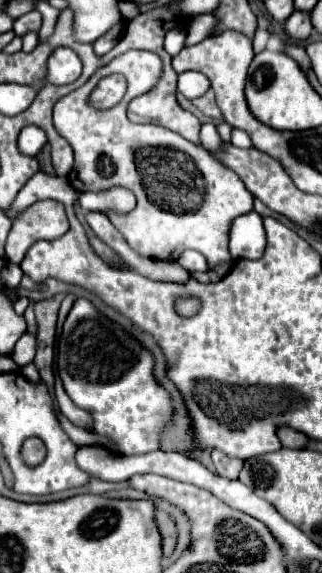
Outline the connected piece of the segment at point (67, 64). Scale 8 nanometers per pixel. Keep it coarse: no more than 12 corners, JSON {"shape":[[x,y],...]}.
{"shape":[[55,48],[47,61],[46,81],[75,82],[82,63],[70,48]]}

